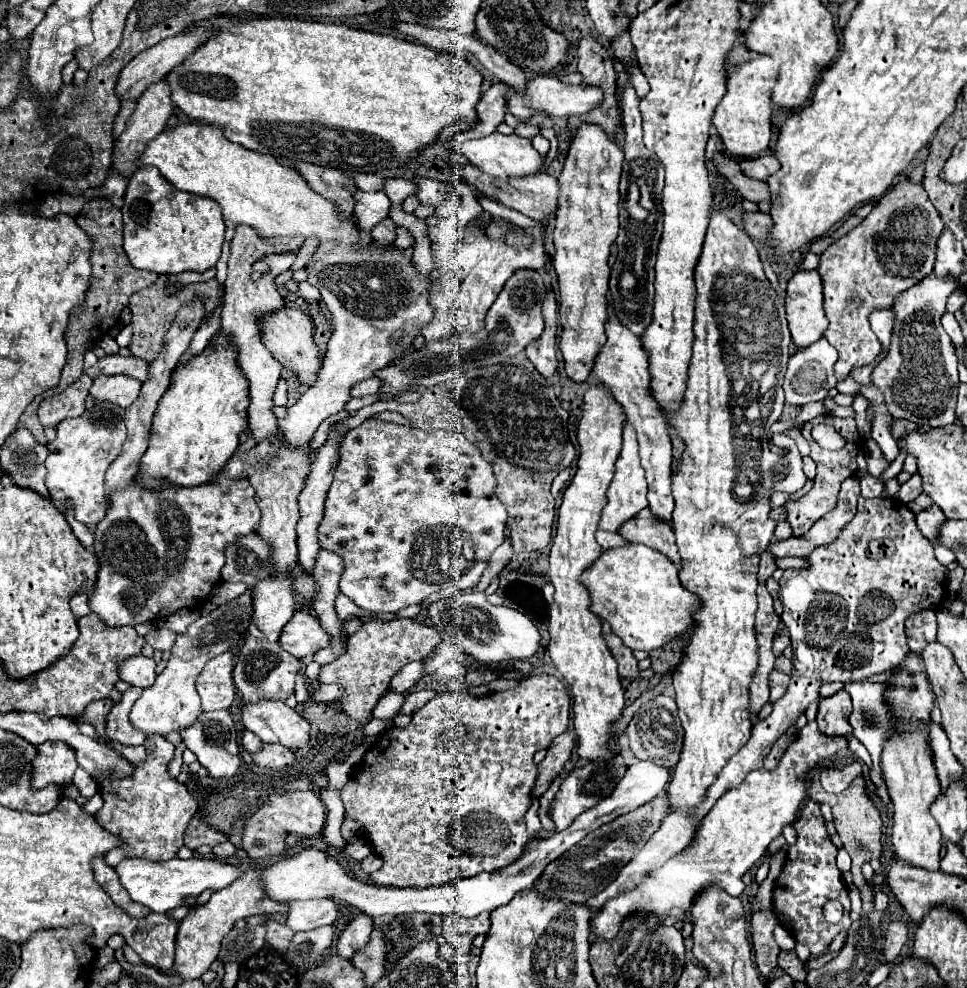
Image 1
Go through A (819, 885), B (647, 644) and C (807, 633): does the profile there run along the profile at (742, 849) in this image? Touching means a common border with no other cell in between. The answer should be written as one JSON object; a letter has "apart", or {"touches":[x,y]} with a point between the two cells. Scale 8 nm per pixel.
{"A":{"touches":[799,811]},"B":"apart","C":{"touches":[686,846]}}

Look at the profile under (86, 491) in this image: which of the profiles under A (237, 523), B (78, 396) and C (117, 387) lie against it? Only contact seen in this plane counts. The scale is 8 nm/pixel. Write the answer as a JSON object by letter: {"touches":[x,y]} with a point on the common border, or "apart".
{"A":{"touches":[102,518]},"B":{"touches":[69,417]},"C":{"touches":[111,403]}}

